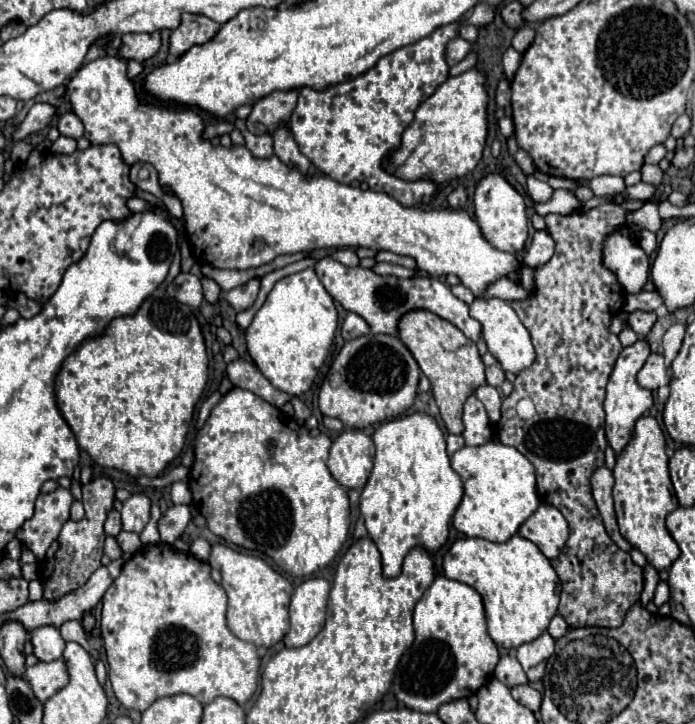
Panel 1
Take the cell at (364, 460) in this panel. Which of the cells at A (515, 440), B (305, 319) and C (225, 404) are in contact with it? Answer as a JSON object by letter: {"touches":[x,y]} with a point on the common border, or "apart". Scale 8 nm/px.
{"A":"apart","B":"apart","C":{"touches":[331,473]}}

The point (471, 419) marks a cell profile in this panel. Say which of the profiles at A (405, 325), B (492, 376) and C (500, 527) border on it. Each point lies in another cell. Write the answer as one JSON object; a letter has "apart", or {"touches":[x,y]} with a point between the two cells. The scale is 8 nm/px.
{"A":{"touches":[462,412]},"B":"apart","C":{"touches":[481,444]}}

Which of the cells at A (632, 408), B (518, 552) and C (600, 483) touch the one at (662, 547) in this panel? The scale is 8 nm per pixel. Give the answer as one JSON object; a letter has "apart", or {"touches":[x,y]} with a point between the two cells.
{"A":{"touches":[632,433]},"B":"apart","C":{"touches":[615,512]}}

